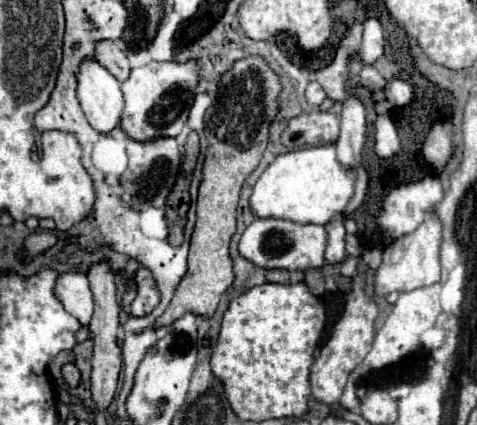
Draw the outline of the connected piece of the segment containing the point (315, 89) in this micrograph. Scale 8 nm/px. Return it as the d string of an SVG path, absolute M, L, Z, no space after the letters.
M312 81L310 85L308 85L308 89L306 89L306 101L310 103L310 105L320 105L322 101L324 101L324 89L316 83L316 81Z

